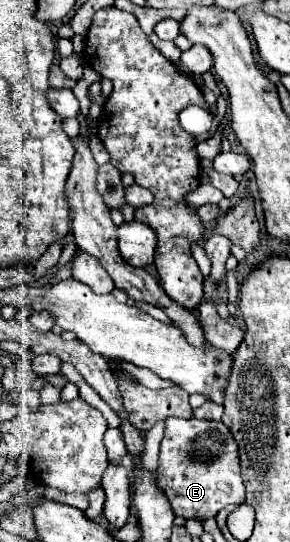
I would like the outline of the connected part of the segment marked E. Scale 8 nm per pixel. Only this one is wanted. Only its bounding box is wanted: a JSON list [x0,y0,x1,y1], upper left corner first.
[158,419,244,519]

